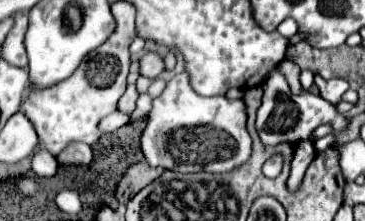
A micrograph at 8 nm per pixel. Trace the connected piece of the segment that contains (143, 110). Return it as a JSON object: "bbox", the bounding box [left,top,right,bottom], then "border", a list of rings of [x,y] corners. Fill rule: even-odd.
{"bbox":[131,94,151,122],"border":[[[141,94],[139,100],[137,100],[137,108],[131,114],[131,122],[137,122],[137,120],[145,118],[149,114],[149,110],[151,110],[151,96],[149,94]]]}

